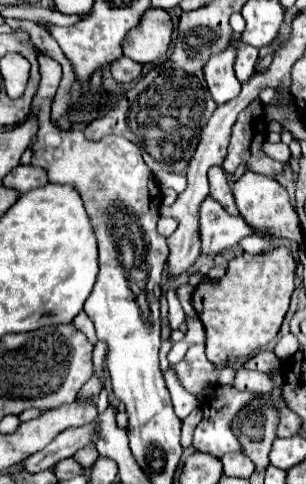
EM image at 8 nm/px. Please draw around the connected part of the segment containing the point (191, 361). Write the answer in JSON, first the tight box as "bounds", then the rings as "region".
{"bounds":[176,345,236,395],"region":[[[192,345],[184,357],[184,361],[180,361],[176,367],[178,379],[182,381],[184,389],[192,395],[198,395],[202,389],[212,387],[216,383],[220,385],[232,385],[236,369],[232,367],[224,367],[218,369],[214,367],[204,353],[204,345]]]}

